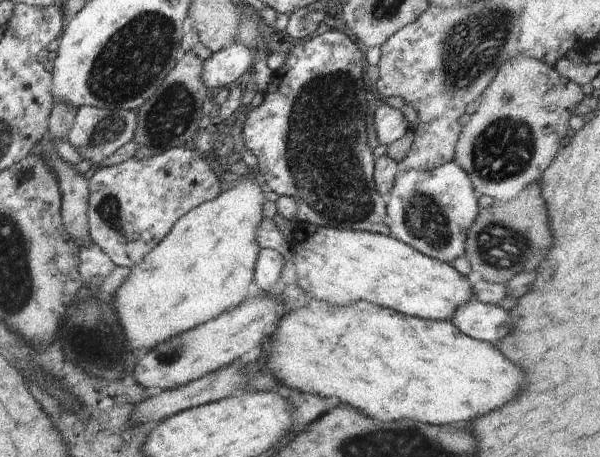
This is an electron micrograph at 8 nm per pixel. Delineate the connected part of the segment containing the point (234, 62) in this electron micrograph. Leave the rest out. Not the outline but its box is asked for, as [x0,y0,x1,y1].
[202,43,256,89]

